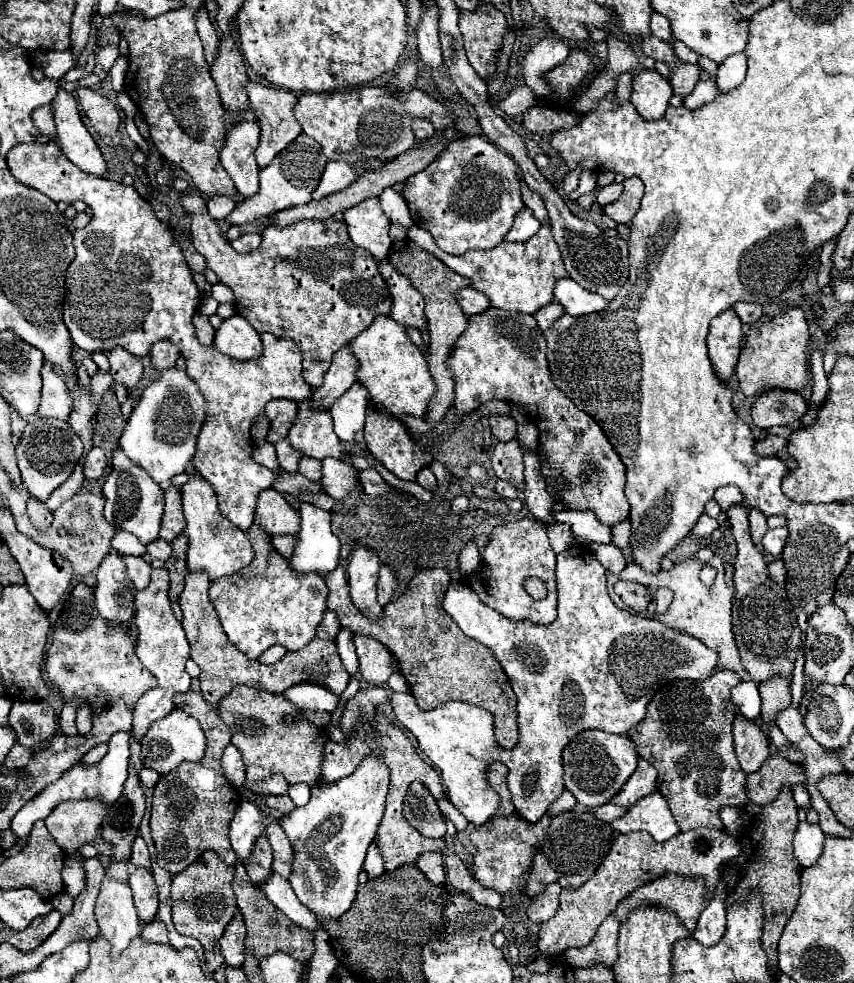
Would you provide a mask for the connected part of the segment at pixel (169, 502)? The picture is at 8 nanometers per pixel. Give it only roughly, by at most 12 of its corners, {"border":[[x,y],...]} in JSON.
{"border":[[168,487],[160,537],[170,543],[186,527],[180,487]]}

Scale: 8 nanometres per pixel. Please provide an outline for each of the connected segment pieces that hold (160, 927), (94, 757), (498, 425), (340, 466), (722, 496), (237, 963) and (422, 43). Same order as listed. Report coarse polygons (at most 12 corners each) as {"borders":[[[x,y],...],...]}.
{"borders":[[[150,921],[142,927],[148,943],[168,943],[166,925]],[[98,743],[82,757],[84,763],[96,763],[108,751],[106,743]],[[490,417],[490,429],[506,443],[516,435],[512,417]],[[322,461],[322,485],[332,499],[362,491],[360,471]],[[734,485],[716,489],[714,499],[728,511],[742,503],[742,493]],[[236,915],[220,937],[228,967],[244,963],[244,921]],[[424,3],[416,27],[420,61],[436,69],[442,65],[438,41],[438,7]]]}

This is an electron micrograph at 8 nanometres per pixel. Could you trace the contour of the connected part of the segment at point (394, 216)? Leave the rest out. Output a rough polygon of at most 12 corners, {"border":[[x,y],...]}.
{"border":[[391,187],[380,203],[388,219],[404,229],[414,225],[406,201]]}

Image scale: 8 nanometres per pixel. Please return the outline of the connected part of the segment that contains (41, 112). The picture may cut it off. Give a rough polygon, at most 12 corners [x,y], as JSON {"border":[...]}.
{"border":[[50,105],[32,113],[36,129],[54,137],[54,115]]}

